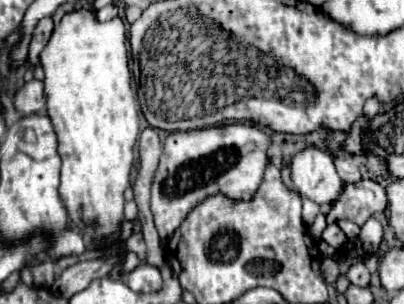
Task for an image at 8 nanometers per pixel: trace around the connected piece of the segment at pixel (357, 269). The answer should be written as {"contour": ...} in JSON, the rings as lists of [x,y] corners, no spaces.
{"contour":[[[356,263],[350,267],[350,271],[346,273],[346,277],[350,279],[352,285],[356,287],[370,287],[370,273],[366,269],[364,263]]]}

